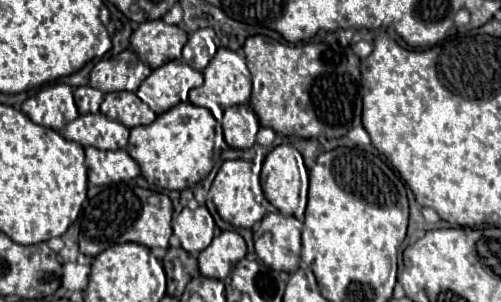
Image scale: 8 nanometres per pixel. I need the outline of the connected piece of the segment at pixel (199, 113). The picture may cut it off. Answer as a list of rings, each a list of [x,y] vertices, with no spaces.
[[[178,103],[164,115],[158,115],[154,123],[146,127],[132,127],[126,151],[140,165],[142,177],[166,191],[180,191],[202,181],[213,168],[214,151],[225,148],[223,129],[214,115],[192,103]]]

